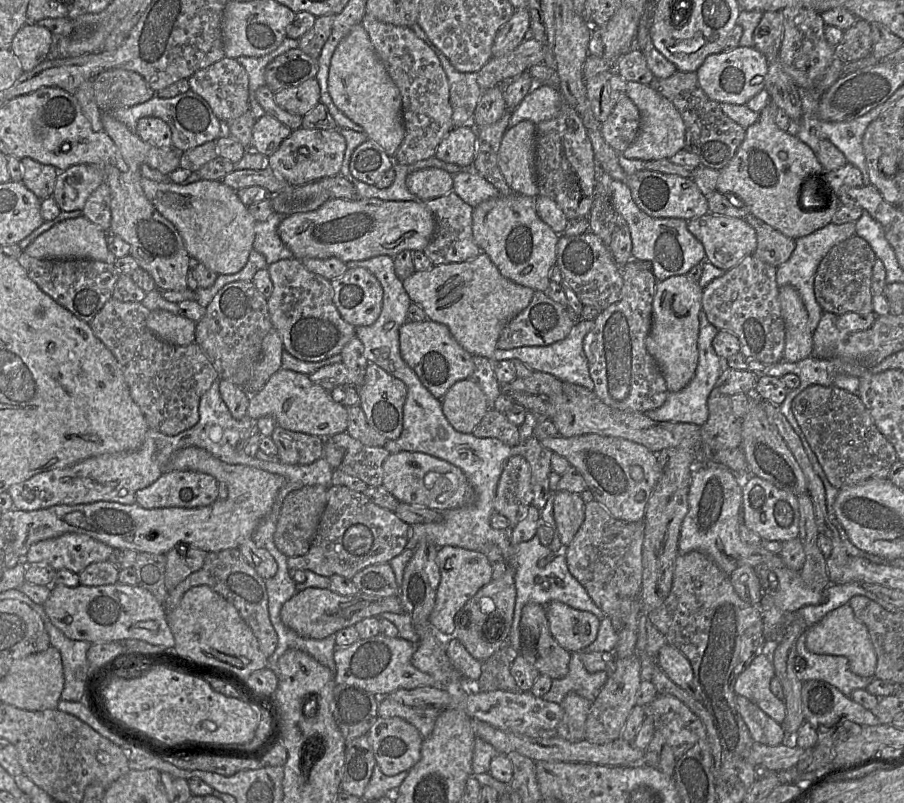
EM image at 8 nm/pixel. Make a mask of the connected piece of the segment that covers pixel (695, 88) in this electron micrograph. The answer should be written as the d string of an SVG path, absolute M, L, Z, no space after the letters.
M676 71L665 79L653 78L648 85L671 101L680 113L685 125L684 149L698 156L700 166L718 171L726 167L744 141L745 129L722 111L720 103L705 94L696 72Z

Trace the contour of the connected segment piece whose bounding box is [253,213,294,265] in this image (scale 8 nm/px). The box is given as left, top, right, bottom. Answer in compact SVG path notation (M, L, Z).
M273 213L267 220L256 222L253 249L261 253L268 265L280 260L294 258L293 253L282 242L278 227L286 215Z

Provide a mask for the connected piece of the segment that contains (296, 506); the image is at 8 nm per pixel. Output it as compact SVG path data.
M307 485L285 497L274 533L274 542L287 557L303 556L309 551L327 504L327 489L328 487L322 485Z

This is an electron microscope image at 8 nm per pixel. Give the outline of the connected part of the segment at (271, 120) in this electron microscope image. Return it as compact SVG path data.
M269 114L259 115L253 130L251 149L264 156L272 155L292 130Z

